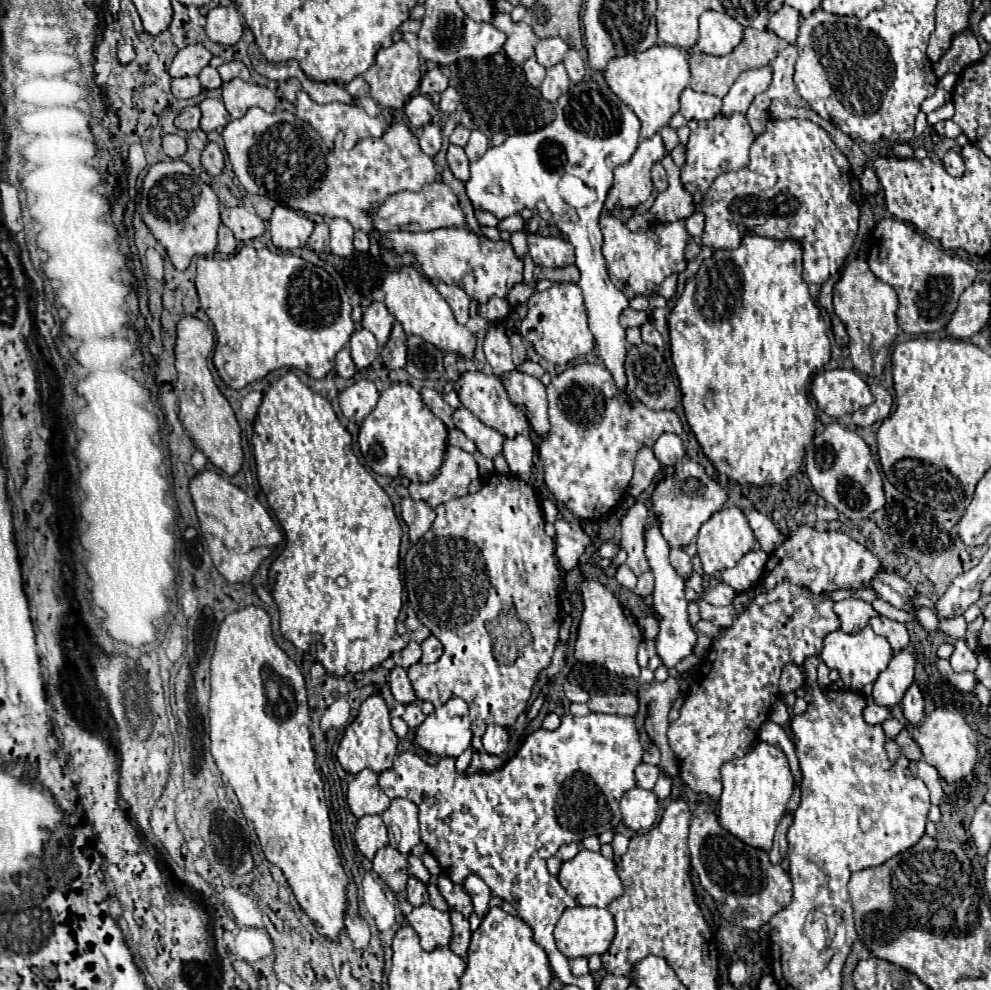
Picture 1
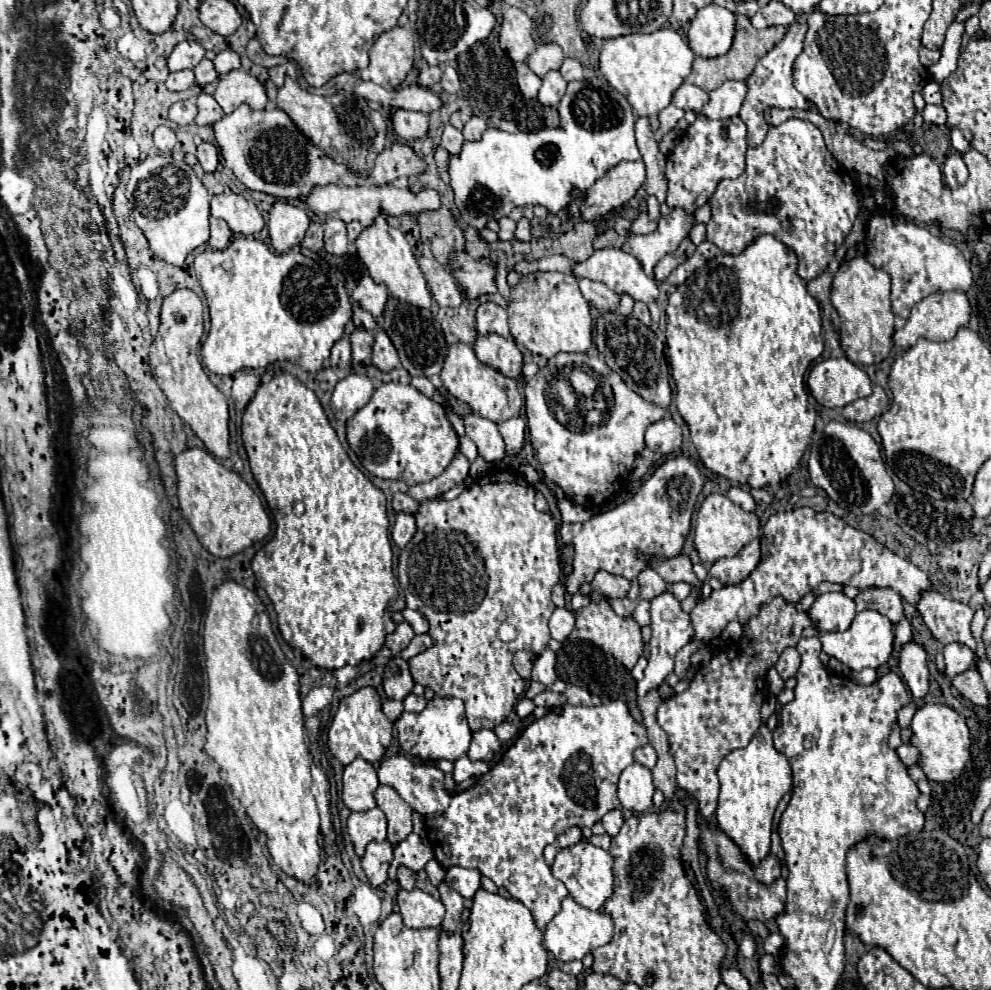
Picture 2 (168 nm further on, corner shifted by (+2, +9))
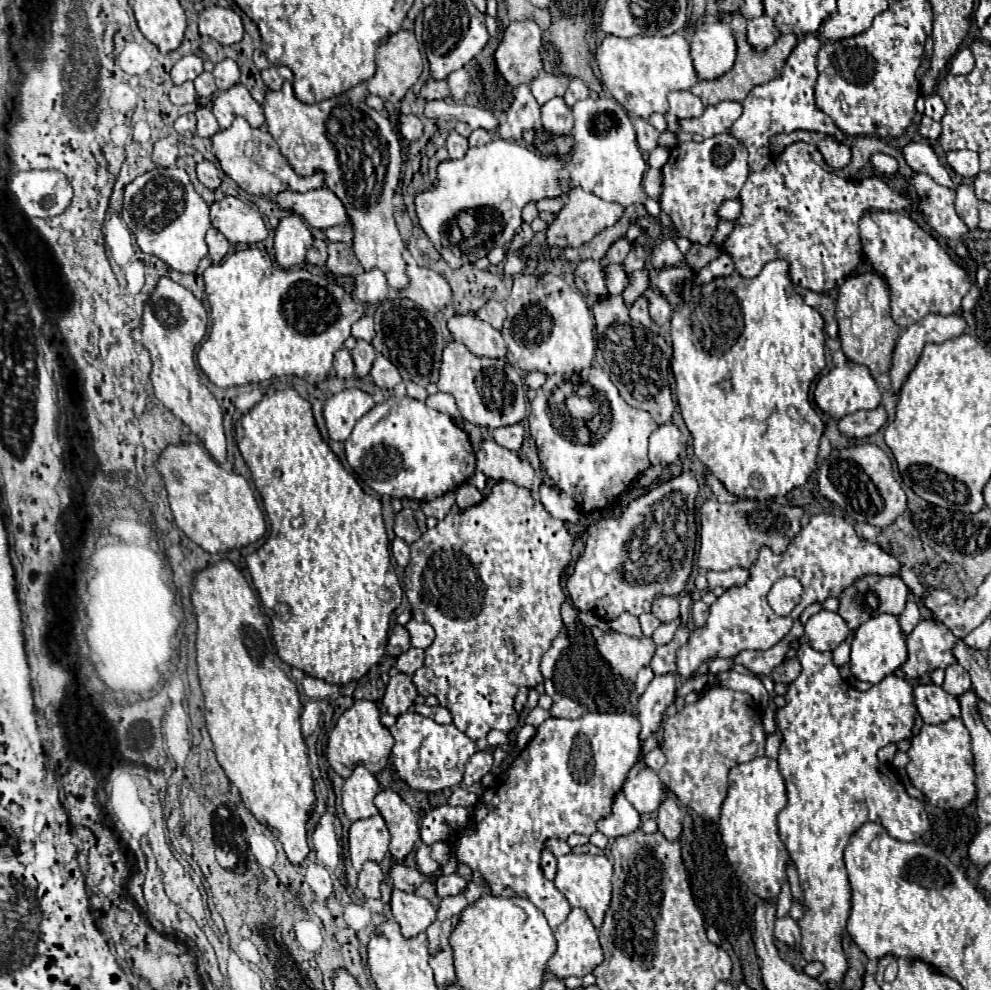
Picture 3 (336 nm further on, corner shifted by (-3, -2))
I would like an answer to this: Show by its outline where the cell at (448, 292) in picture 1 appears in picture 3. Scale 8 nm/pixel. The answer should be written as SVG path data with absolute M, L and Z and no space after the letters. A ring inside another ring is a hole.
M412 263L408 265L408 275L410 285L408 289L400 291L400 297L418 303L428 313L438 313L452 303L452 289L440 273Z

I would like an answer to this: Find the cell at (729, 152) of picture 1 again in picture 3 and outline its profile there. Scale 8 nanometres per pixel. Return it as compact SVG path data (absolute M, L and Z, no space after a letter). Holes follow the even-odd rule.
M720 133L714 137L708 137L700 143L696 141L688 141L688 143L680 143L674 149L670 149L670 159L666 161L666 165L662 167L662 195L660 195L660 207L666 211L666 215L672 219L672 223L676 225L676 229L690 239L692 243L698 245L708 245L712 239L712 233L718 225L718 217L716 217L716 209L720 207L722 201L726 199L736 199L742 191L742 185L746 183L750 173L748 167L748 151L746 147L730 133Z

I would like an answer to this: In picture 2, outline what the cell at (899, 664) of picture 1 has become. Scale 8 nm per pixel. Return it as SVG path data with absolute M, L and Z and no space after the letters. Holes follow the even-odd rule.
M903 618L899 624L895 624L895 650L901 650L901 646L907 642L911 642L911 624L907 618Z

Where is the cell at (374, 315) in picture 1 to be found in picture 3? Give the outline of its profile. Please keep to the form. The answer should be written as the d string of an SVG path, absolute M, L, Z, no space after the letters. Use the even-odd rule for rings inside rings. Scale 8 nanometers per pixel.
M368 271L356 275L354 297L360 303L382 303L388 299L388 283L382 271Z

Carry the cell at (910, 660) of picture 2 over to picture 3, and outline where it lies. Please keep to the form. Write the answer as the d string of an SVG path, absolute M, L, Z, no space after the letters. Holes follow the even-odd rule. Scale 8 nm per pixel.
M920 621L914 631L906 637L908 659L902 671L908 679L922 679L936 667L948 667L956 661L952 647L956 637L942 623Z

